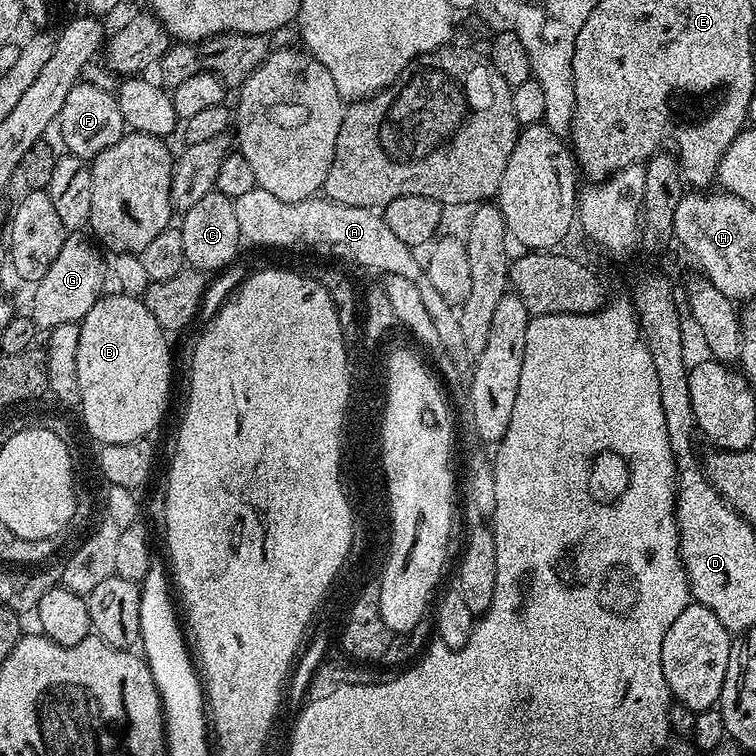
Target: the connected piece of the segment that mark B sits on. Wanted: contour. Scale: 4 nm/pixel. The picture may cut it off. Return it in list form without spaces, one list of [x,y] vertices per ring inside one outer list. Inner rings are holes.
[[[123,294],[115,295],[102,295],[79,322],[79,419],[84,424],[87,435],[100,446],[151,437],[151,432],[164,420],[164,411],[168,408],[168,391],[172,388],[172,352],[168,349],[169,337],[164,328],[158,326],[154,314],[150,314],[143,299]]]

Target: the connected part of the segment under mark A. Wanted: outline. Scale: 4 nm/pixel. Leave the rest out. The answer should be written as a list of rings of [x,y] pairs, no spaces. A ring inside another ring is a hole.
[[[258,187],[240,195],[234,202],[239,232],[247,243],[266,248],[326,248],[336,258],[364,268],[378,267],[385,275],[413,270],[420,264],[417,255],[391,233],[383,215],[375,209],[346,206],[325,196],[298,203],[282,202],[270,191]]]

